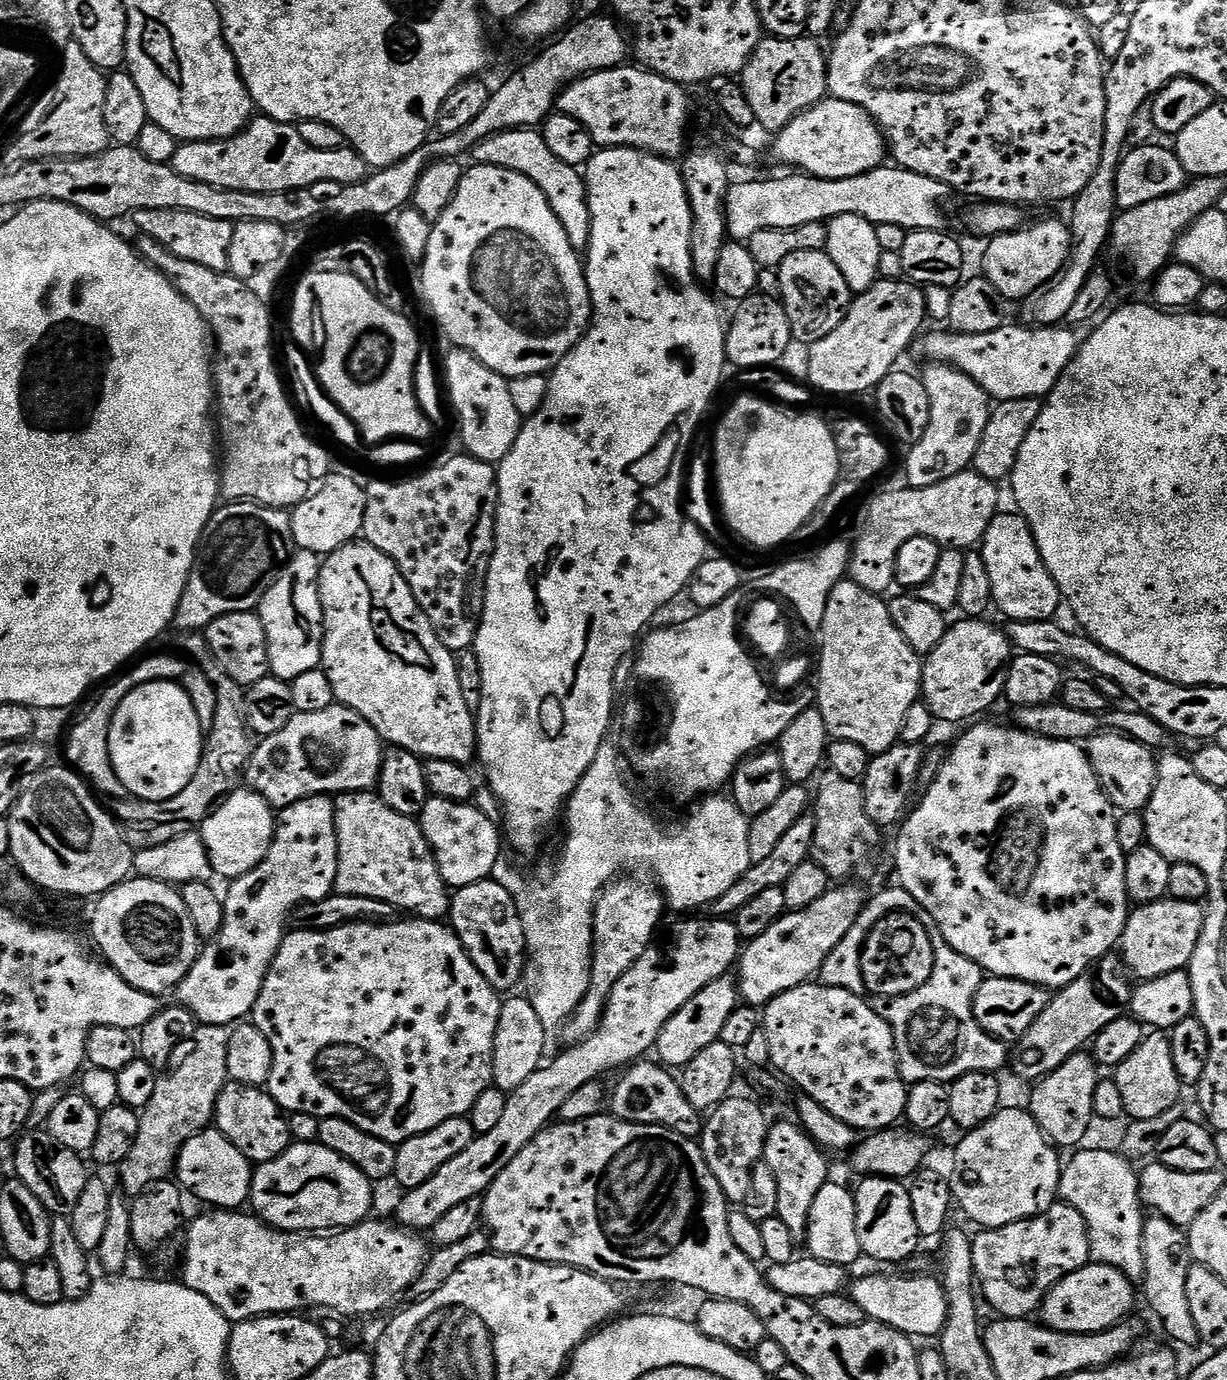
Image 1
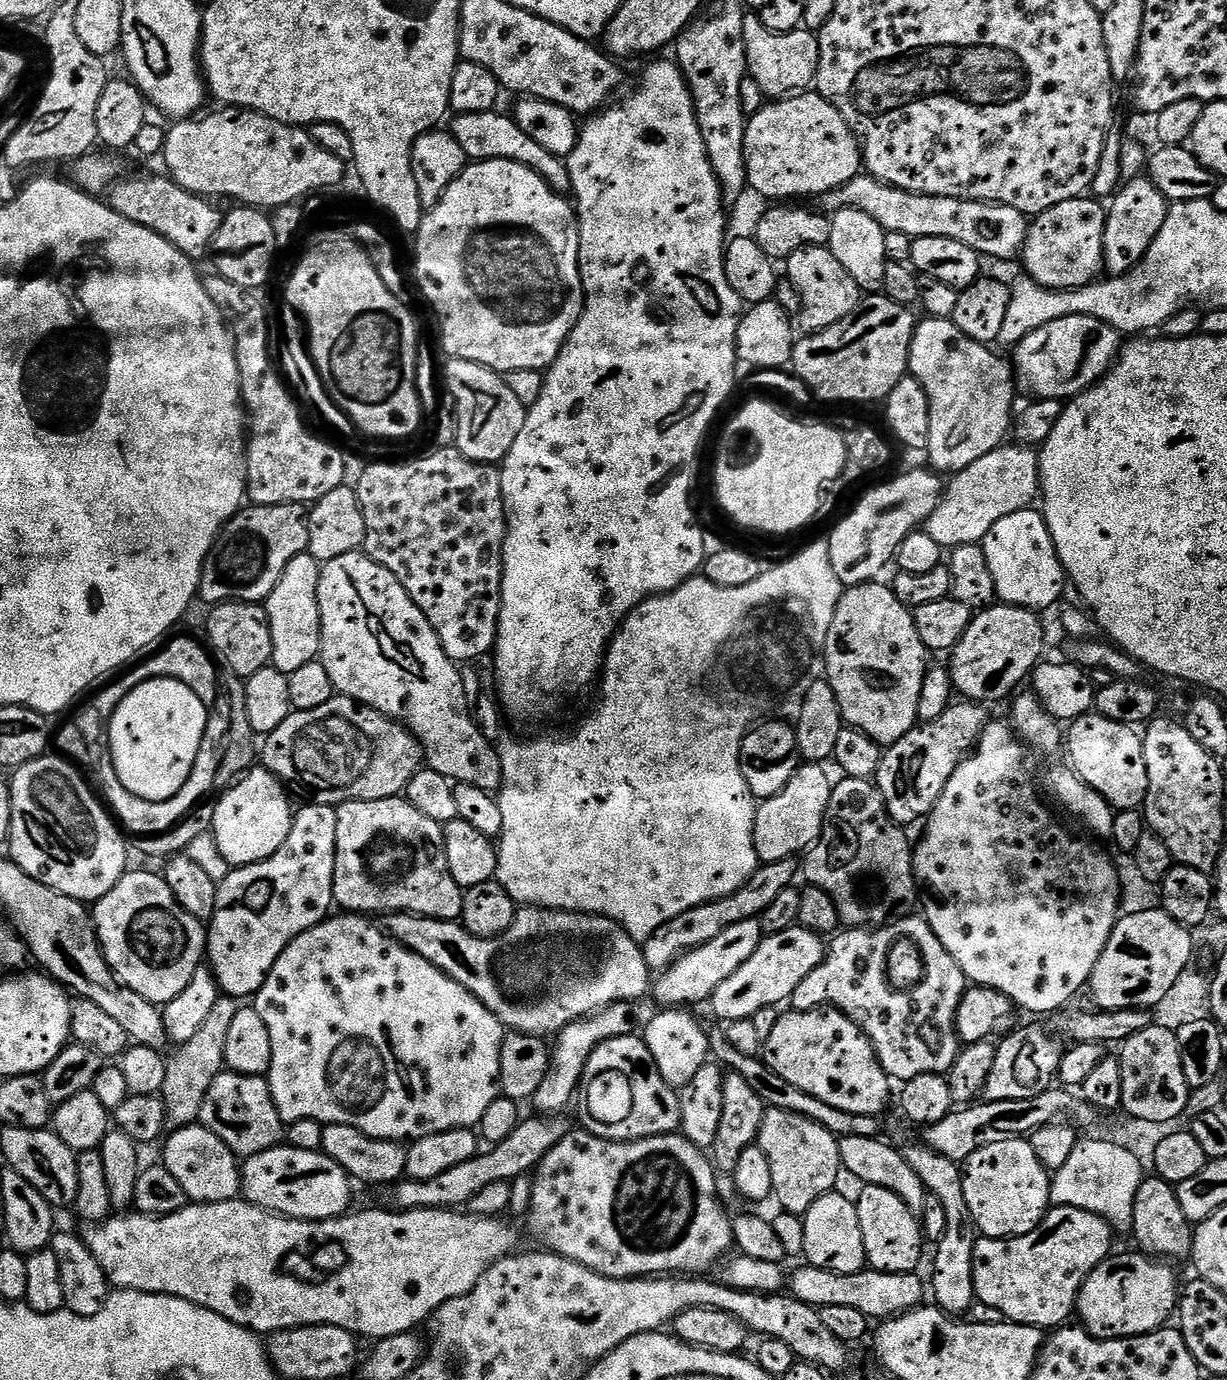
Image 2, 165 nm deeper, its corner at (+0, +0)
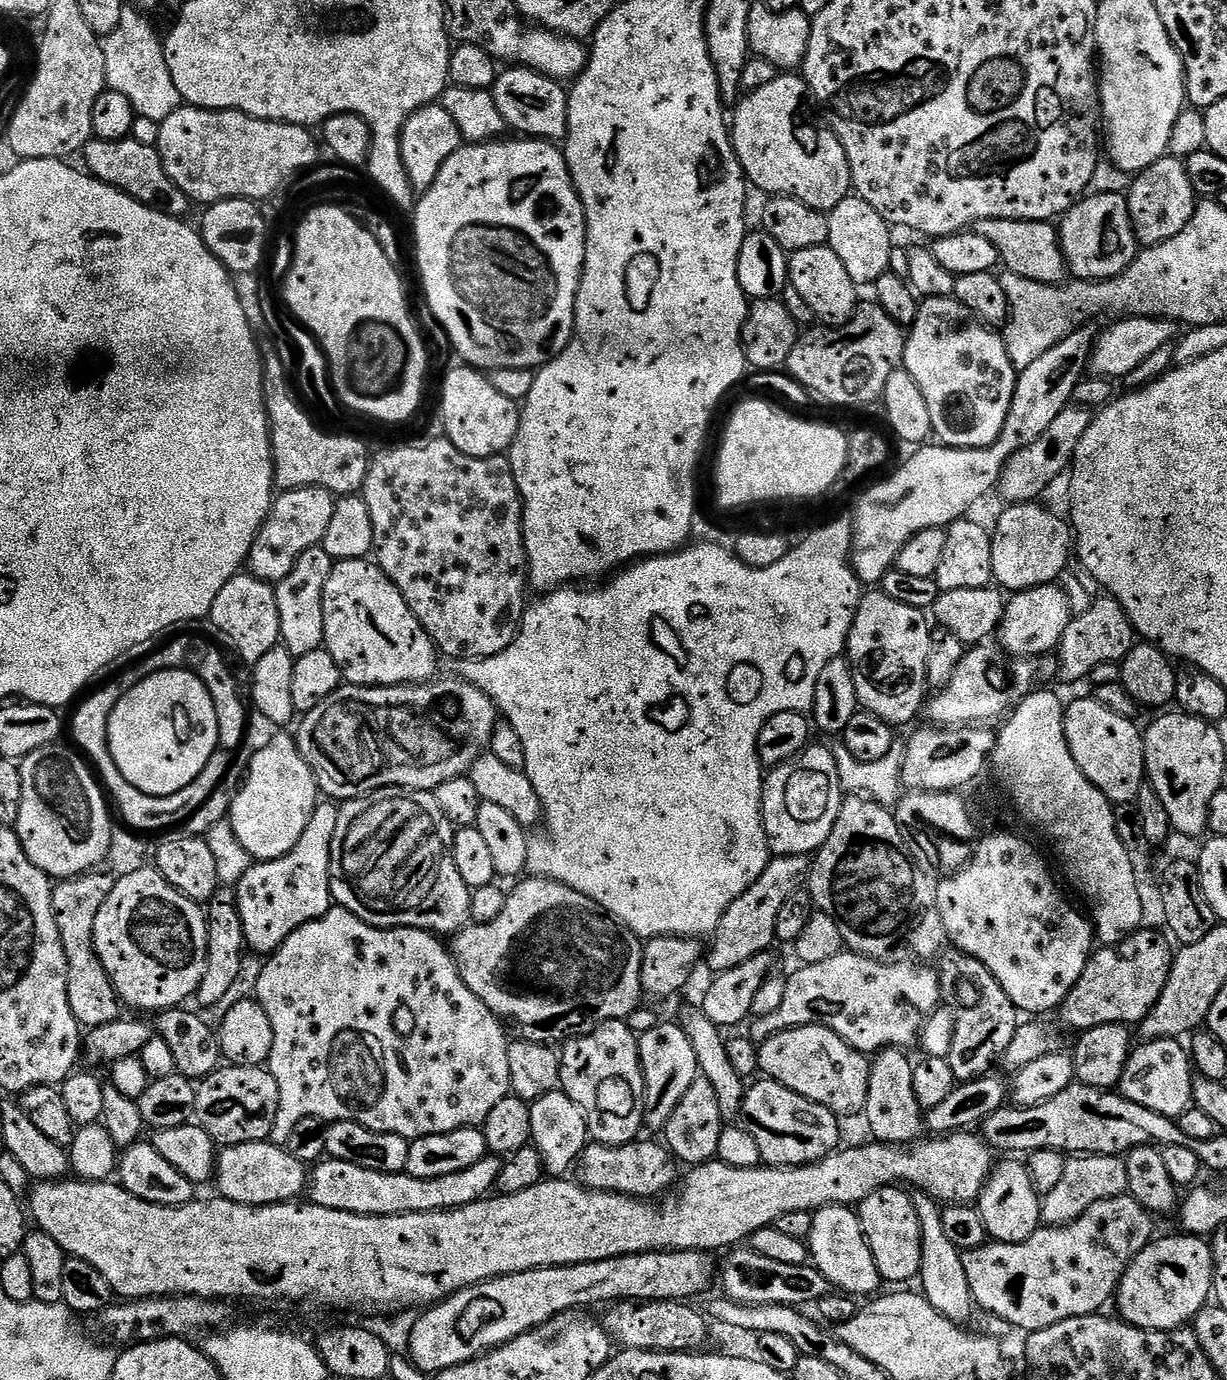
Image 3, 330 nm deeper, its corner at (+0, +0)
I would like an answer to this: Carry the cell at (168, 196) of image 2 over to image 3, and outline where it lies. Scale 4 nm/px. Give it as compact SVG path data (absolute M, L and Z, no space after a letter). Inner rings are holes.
M91 139L82 149L82 157L88 163L87 171L103 184L122 190L130 198L150 206L167 216L187 217L190 201L188 195L168 177L159 151L134 139L98 140Z

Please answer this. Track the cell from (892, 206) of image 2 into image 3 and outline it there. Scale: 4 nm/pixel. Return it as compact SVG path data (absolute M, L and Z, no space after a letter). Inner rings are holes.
M979 220L974 230L982 234L994 250L998 250L1000 264L1007 271L1043 284L1058 284L1065 279L1064 252L1060 248L1060 233L1055 223L1042 220Z

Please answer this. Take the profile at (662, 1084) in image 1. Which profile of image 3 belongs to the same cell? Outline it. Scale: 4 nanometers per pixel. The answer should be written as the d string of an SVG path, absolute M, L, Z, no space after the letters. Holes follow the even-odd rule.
M608 1020L587 1036L572 1038L560 1052L560 1088L584 1112L588 1135L597 1144L617 1148L637 1139L644 1123L644 1071L640 1065L640 1045L637 1033L629 1030L623 1020Z

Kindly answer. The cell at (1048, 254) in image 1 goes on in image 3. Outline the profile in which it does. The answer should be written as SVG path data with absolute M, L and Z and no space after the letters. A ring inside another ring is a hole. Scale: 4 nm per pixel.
M1100 193L1077 200L1058 224L1067 271L1077 280L1109 280L1134 262L1138 251L1125 193Z

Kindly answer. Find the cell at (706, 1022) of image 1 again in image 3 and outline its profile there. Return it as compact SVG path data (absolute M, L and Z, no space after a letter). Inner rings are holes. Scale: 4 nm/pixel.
M661 1022L654 1030L639 1033L638 1043L644 1071L644 1123L649 1129L663 1130L670 1114L674 1114L674 1106L682 1102L686 1090L690 1090L690 1082L698 1075L694 1046L690 1046L690 1038L686 1038L676 1022Z

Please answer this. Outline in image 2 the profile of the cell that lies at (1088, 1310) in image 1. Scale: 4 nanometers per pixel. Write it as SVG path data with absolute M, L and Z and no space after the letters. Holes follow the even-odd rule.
M1139 1250L1113 1254L1099 1264L1086 1278L1080 1288L1080 1297L1076 1299L1076 1312L1079 1323L1098 1340L1121 1340L1127 1336L1144 1336L1165 1327L1173 1319L1178 1308L1178 1284L1176 1272L1171 1263L1160 1258L1153 1258Z

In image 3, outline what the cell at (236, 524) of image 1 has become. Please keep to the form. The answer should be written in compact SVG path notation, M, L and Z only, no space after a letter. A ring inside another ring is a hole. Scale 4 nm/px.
M294 488L281 491L273 499L272 513L268 515L260 528L260 533L254 538L254 546L248 555L247 571L260 580L265 580L267 584L273 586L279 584L286 578L286 574L290 574L290 570L294 570L294 562L298 562L298 558L302 558L306 550L323 545L324 535L330 526L330 518L334 518L336 501L337 497L324 488Z

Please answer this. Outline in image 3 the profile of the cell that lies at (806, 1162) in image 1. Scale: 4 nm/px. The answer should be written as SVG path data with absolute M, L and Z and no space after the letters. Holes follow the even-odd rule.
M760 1078L752 1083L747 1085L744 1093L739 1119L750 1138L754 1138L754 1143L758 1145L758 1154L765 1165L797 1168L818 1162L837 1151L840 1140L835 1112L826 1110L826 1106L818 1102L810 1102L810 1098L802 1098L802 1094L794 1094L794 1090L782 1086L776 1080Z

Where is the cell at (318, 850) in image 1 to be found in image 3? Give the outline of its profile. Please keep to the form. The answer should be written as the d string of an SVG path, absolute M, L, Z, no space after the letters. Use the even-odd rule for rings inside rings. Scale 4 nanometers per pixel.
M332 802L317 803L314 814L302 830L302 838L294 846L294 850L287 852L277 860L265 860L253 863L250 870L241 878L239 884L235 885L236 905L238 914L242 918L242 930L244 931L245 945L253 953L271 954L294 934L303 924L309 924L311 920L317 920L320 916L328 913L333 907L332 887L330 886L330 862L332 861L332 843L334 842L334 830L338 830L339 807Z

